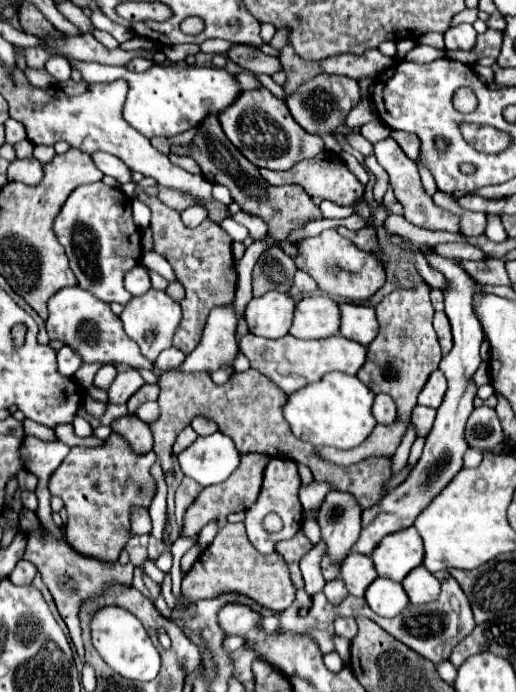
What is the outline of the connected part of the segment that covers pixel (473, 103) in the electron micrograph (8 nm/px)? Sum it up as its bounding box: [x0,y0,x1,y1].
[454,87,478,113]

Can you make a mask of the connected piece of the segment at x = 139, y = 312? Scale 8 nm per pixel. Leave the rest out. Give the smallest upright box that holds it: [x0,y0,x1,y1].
[120,289,180,361]

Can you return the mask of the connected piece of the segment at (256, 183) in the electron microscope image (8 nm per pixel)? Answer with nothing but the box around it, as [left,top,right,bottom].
[172,115,320,257]

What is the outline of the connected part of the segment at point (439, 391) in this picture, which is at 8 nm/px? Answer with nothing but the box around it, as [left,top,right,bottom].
[418,369,446,409]

